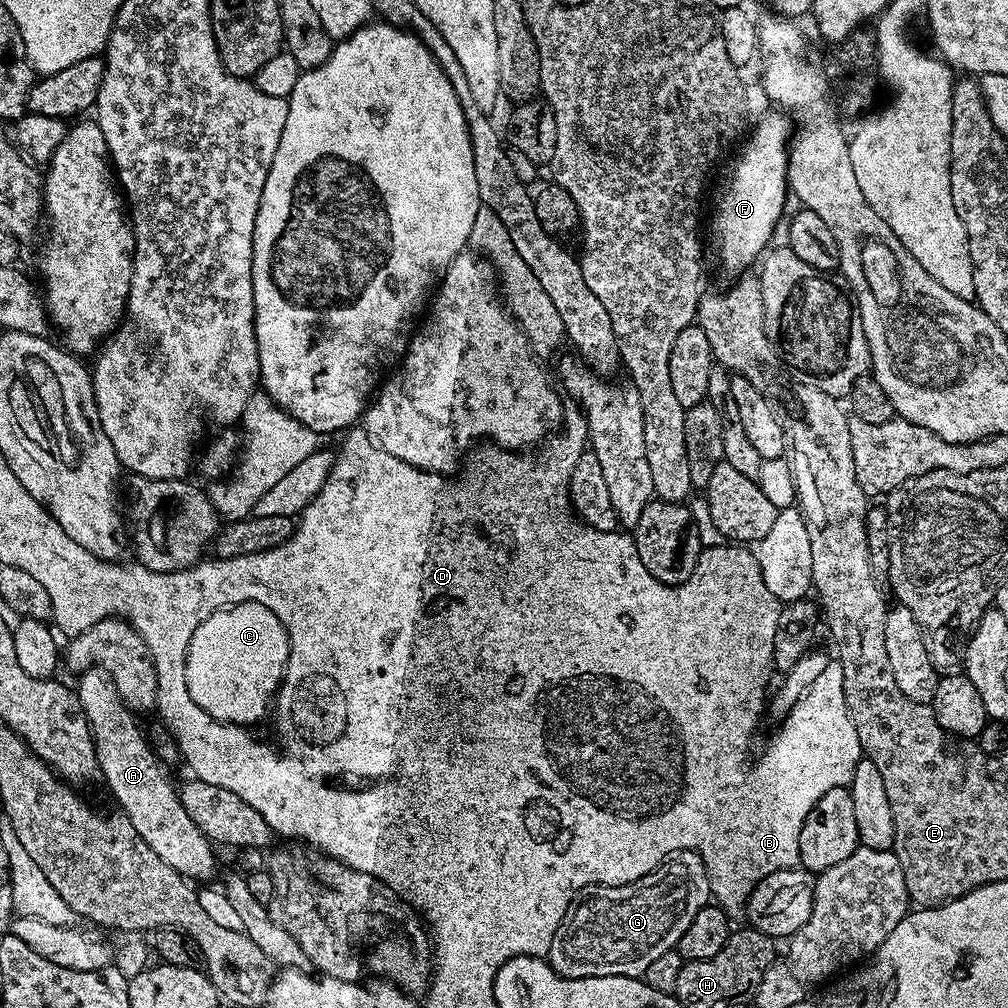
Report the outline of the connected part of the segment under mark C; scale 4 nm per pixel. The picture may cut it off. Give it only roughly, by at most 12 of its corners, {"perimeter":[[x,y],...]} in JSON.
{"perimeter":[[274,610],[208,614],[178,678],[194,707],[253,726],[284,682]]}

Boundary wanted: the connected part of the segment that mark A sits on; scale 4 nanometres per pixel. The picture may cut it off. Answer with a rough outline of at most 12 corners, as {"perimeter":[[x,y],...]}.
{"perimeter":[[110,674],[78,695],[119,811],[189,881],[216,872],[214,845]]}

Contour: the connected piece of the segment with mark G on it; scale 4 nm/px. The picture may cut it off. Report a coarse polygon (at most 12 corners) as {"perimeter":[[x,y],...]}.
{"perimeter":[[681,850],[585,887],[547,962],[566,980],[640,978],[714,889]]}

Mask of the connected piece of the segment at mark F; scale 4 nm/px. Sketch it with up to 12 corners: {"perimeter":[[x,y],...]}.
{"perimeter":[[783,111],[756,124],[716,200],[720,264],[763,257],[789,199],[794,128]]}

